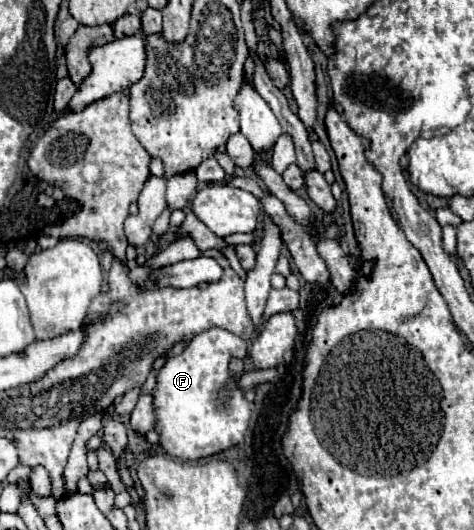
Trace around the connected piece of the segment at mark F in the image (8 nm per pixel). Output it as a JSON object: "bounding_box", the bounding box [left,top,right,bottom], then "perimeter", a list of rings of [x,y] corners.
{"bounding_box":[152,329,254,461],"perimeter":[[[208,329],[196,335],[180,355],[166,361],[158,373],[152,397],[158,415],[156,431],[160,433],[160,447],[168,455],[182,461],[202,459],[244,439],[254,405],[236,387],[236,375],[228,373],[228,361],[244,355],[244,339],[226,329]]]}

